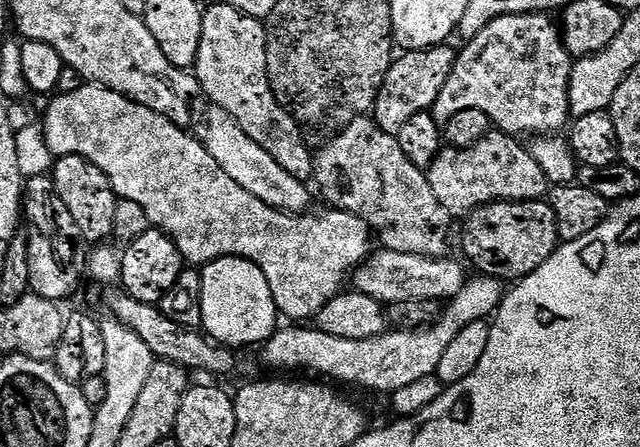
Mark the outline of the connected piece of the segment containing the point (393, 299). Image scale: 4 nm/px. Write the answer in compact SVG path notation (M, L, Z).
M383 248L382 253L371 252L370 256L354 270L352 285L355 290L389 307L409 301L437 301L455 297L465 287L468 274L458 261L421 257L415 253L397 253Z

